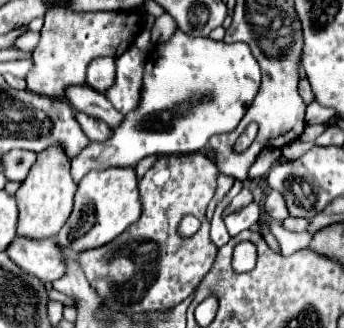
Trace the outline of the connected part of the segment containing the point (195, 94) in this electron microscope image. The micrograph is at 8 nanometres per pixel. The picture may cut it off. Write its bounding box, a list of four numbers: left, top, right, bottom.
[71,29,261,183]

